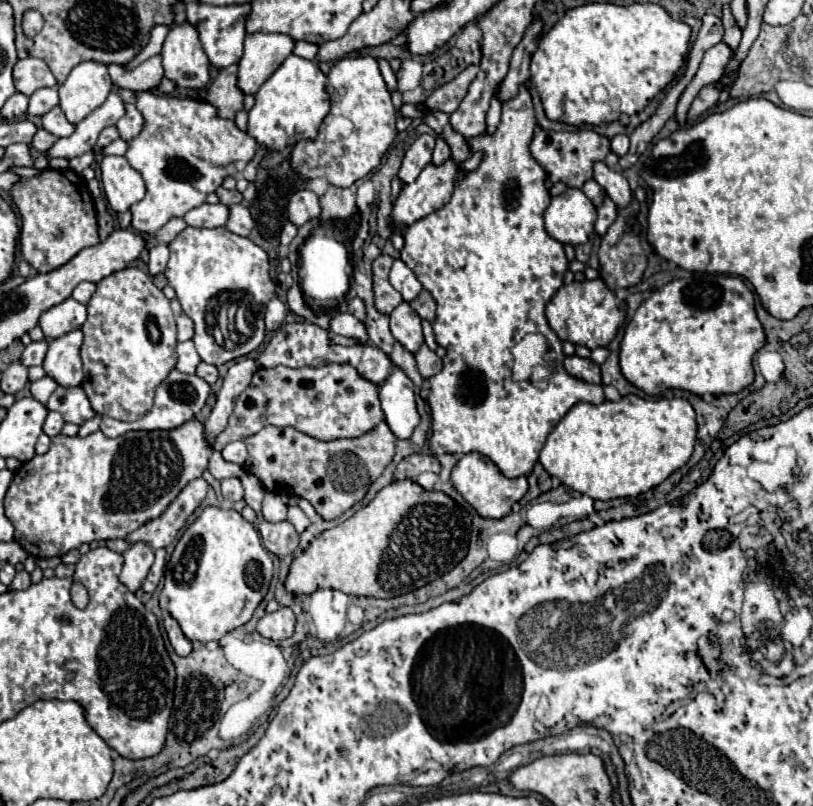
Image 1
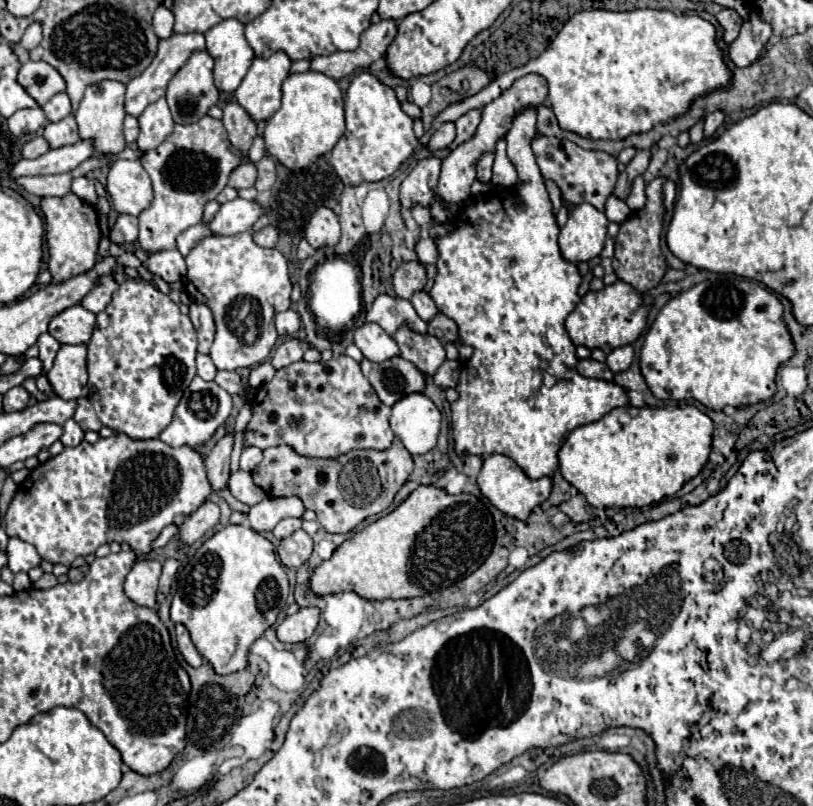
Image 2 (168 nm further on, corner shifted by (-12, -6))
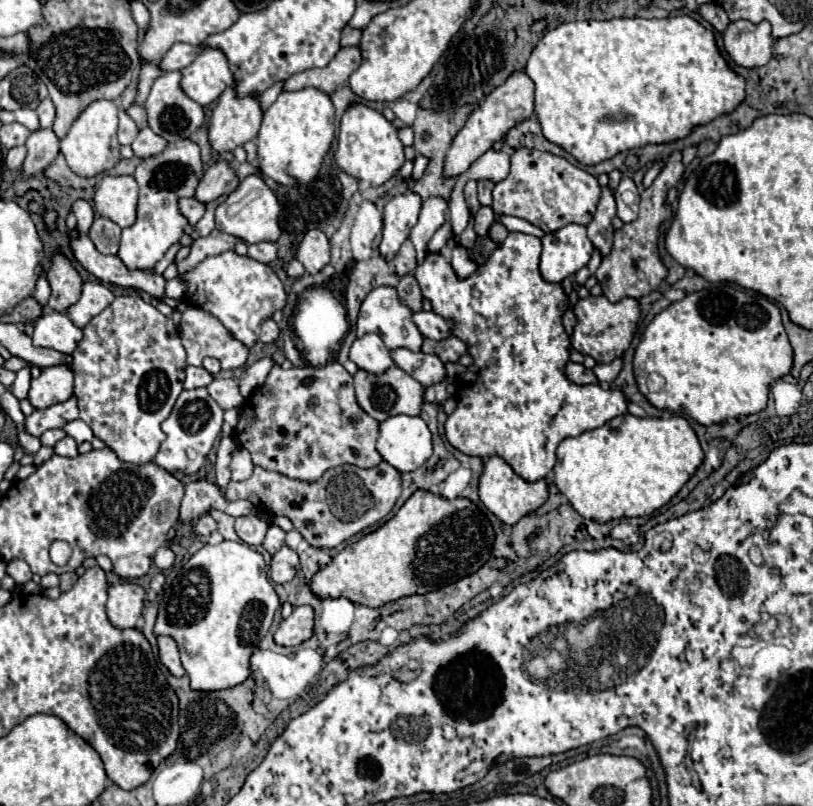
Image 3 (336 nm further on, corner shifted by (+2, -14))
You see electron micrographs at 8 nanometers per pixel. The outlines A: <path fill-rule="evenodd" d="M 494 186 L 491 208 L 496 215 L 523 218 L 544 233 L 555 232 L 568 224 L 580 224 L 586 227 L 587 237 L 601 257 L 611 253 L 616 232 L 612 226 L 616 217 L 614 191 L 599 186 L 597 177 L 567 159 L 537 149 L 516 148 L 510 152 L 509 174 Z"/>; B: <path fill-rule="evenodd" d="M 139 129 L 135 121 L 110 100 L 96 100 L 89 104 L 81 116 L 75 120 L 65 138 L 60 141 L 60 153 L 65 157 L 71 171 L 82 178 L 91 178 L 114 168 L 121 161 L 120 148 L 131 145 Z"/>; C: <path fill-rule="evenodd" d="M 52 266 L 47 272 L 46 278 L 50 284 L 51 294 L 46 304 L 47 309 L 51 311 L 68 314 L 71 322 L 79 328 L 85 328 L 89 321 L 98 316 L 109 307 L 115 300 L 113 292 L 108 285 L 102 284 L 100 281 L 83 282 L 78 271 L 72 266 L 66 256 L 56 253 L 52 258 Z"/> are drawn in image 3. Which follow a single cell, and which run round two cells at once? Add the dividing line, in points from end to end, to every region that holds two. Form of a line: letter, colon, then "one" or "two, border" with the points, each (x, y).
A: two, border (602, 187), (599, 201), (590, 222), (585, 226)
B: two, border (119, 108), (117, 111), (117, 140), (122, 144)
C: two, border (84, 282), (81, 286), (78, 300), (66, 313)

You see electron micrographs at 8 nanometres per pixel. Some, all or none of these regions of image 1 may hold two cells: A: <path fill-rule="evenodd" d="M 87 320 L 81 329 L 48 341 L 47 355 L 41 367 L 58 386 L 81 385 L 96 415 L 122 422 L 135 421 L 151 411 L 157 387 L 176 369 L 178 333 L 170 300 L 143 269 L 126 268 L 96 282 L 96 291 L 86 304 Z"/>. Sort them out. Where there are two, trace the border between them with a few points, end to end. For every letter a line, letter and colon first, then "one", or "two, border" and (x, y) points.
A: two, border (81, 329), (82, 341), (79, 349), (83, 372), (81, 384)

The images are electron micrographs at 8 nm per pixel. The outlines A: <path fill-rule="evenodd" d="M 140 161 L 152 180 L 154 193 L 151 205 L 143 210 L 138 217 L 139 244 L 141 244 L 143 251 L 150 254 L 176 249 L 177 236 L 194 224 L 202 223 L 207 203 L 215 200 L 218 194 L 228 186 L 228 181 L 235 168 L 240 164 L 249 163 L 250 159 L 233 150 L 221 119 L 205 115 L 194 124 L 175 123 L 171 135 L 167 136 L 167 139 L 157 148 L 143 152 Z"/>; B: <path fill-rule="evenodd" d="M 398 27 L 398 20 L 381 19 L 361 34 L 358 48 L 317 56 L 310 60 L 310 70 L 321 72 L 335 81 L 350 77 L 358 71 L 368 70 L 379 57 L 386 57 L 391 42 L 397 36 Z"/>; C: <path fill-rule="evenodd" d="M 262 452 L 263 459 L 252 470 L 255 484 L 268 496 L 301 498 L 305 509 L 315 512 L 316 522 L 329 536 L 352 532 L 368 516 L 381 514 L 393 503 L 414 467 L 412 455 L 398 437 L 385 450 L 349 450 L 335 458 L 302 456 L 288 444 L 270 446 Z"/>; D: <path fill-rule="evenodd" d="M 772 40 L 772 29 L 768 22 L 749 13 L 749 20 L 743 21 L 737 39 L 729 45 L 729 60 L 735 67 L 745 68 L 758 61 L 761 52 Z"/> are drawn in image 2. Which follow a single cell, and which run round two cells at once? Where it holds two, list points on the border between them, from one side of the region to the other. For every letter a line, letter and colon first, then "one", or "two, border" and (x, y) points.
A: one
B: one
C: one
D: one

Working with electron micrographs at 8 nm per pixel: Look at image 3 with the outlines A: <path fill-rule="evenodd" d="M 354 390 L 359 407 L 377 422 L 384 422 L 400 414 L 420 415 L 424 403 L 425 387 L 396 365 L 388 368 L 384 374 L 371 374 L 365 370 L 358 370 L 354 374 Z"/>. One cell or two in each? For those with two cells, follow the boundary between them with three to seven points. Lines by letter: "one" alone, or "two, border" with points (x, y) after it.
A: one

